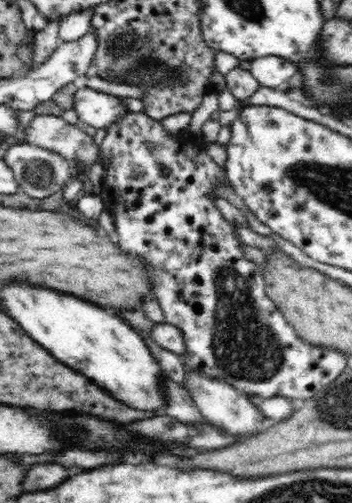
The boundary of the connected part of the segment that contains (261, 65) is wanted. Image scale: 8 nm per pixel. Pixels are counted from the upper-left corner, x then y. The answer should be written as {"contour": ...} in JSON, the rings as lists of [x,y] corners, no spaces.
{"contour":[[[265,55],[251,61],[250,73],[260,86],[271,89],[285,88],[288,79],[296,75],[298,69],[288,59],[277,55]]]}

